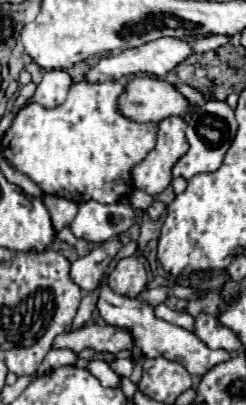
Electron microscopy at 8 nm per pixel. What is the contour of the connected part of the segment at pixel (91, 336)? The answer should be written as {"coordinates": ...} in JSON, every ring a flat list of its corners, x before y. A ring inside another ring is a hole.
{"coordinates":[[82,325,72,331,60,333,54,343,54,349,70,349,76,355,84,349,94,351,110,351,118,353,124,349,132,349,132,337,130,333,124,333,124,329,112,329,112,325]]}

